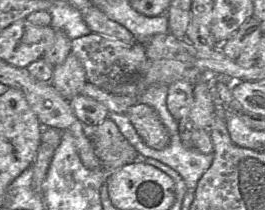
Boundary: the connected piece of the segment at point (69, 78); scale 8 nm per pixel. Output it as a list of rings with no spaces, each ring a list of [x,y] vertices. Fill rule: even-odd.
[[[70,53],[64,62],[53,67],[51,83],[67,100],[78,94],[86,83],[85,70],[78,58]]]

